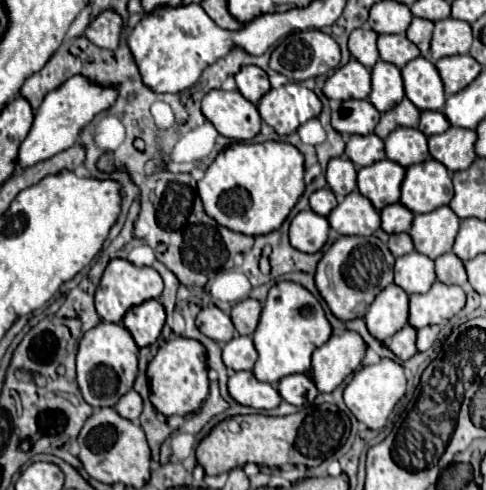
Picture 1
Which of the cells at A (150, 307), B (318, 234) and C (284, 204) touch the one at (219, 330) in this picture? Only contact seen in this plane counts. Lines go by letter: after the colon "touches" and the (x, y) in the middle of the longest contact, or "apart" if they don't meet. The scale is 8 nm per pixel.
A: apart
B: apart
C: apart

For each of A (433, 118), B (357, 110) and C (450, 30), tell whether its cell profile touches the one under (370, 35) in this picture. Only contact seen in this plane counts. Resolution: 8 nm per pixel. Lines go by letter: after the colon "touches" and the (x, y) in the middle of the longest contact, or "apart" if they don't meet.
A: apart
B: apart
C: apart

